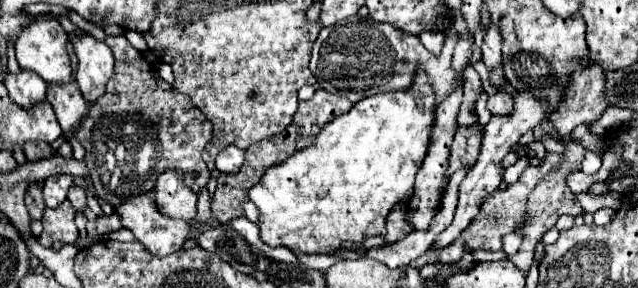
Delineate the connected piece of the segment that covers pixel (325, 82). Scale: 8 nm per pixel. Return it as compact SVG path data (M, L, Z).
M351 16L339 22L339 26L329 26L319 32L319 38L313 46L311 72L323 90L345 96L349 102L355 104L379 92L407 90L413 84L415 70L421 66L429 76L429 86L435 94L435 106L439 106L457 86L463 84L463 78L459 78L457 72L451 68L455 44L457 36L447 36L441 54L435 56L413 34L407 34L385 22Z

